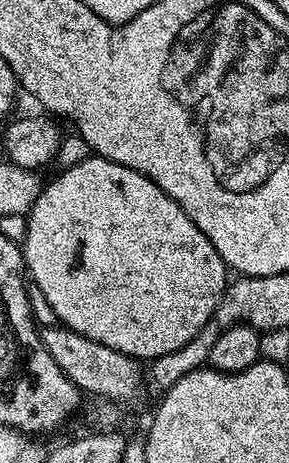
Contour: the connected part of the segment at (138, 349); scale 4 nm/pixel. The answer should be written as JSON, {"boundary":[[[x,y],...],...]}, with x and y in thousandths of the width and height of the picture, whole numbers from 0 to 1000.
{"boundary":[[[308,339],[287,343],[270,356],[225,361],[204,371],[197,387],[180,387],[149,397],[135,425],[118,434],[111,454],[90,467],[97,492],[87,495],[83,525],[76,516],[76,540],[83,546],[83,575],[100,605],[131,624],[145,624],[145,641],[173,650],[187,676],[201,676],[211,700],[253,713],[256,719],[304,728],[318,737],[346,739],[377,747],[381,754],[408,756],[481,780],[522,780],[561,771],[574,762],[602,762],[602,754],[630,754],[657,728],[671,728],[727,693],[727,685],[754,667],[775,631],[789,626],[796,609],[796,579],[768,564],[754,538],[727,529],[713,503],[644,469],[644,460],[533,391],[519,391],[491,374],[450,365],[436,356],[408,356],[391,343],[349,343]]]}

